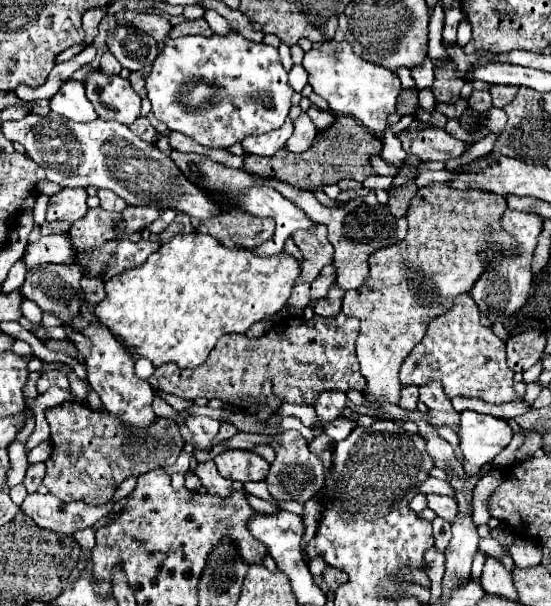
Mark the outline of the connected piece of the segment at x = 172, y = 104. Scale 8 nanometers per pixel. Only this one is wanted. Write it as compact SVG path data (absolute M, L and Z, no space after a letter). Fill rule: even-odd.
M230 32L226 36L182 36L176 40L166 40L162 46L160 56L154 60L152 70L146 78L146 90L148 100L152 102L152 114L168 126L168 130L182 132L196 140L198 144L206 148L230 148L236 142L242 142L246 136L266 134L270 130L280 128L290 110L290 98L292 88L288 86L288 72L284 70L278 50L272 46L266 46L264 42L252 42L244 36ZM186 82L202 82L202 84L216 84L220 90L220 102L208 102L202 110L192 110L182 100L182 86Z

